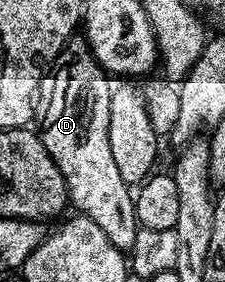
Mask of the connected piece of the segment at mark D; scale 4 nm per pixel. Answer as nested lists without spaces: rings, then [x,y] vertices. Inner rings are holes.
[[[75,35],[66,42],[66,45],[58,54],[56,62],[57,68],[53,70],[52,76],[47,75],[42,79],[42,87],[38,90],[36,98],[36,109],[40,114],[40,121],[42,117],[42,129],[40,128],[40,136],[44,147],[48,151],[48,155],[52,155],[52,159],[56,163],[56,167],[60,171],[60,175],[64,175],[64,183],[66,184],[66,195],[71,206],[75,205],[77,212],[81,216],[92,219],[92,223],[96,223],[96,227],[100,227],[104,231],[104,235],[108,235],[108,239],[113,243],[117,249],[123,251],[130,251],[136,242],[136,235],[140,228],[138,220],[136,219],[136,207],[134,206],[135,194],[132,192],[131,186],[124,183],[123,177],[120,175],[119,169],[116,167],[116,162],[112,160],[112,147],[108,143],[108,123],[110,122],[110,94],[112,92],[112,84],[110,85],[111,78],[103,71],[98,65],[98,60],[91,55],[90,47],[86,44],[81,36]]]

